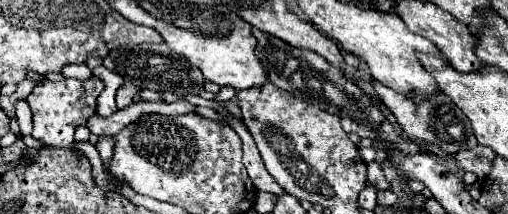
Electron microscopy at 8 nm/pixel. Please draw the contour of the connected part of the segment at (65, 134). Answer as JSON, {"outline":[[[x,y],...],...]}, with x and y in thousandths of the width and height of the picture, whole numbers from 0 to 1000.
{"outline":[[[177,360],[169,379],[157,369],[122,369],[122,379],[79,379],[67,397],[63,435],[47,463],[59,491],[67,612],[63,640],[98,687],[138,696],[146,678],[146,612],[154,584],[169,584],[169,565],[189,528],[189,463],[205,425],[205,379],[193,360]]]}

